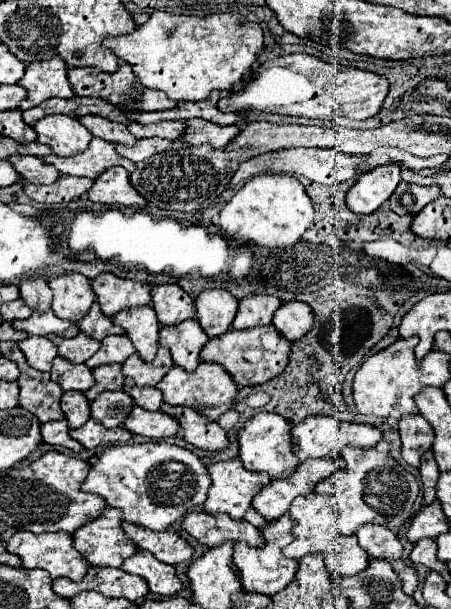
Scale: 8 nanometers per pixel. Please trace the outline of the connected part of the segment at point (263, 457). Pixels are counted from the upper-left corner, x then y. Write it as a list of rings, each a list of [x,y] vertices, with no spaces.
[[[257,413],[245,421],[239,429],[239,459],[243,461],[247,471],[263,471],[271,479],[281,479],[293,473],[295,465],[299,463],[291,451],[291,425],[277,413]]]

